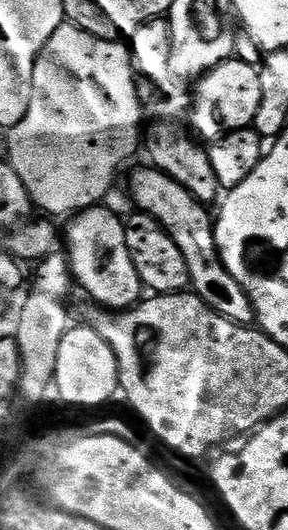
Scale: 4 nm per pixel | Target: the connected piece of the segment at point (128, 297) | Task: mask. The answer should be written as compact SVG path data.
M99 206L78 213L67 224L70 225L66 232L64 228L64 252L77 287L83 288L95 305L107 310L125 310L139 303L144 296L144 285L136 274L136 266L132 266L132 254L128 254L123 217L109 212L106 206Z

